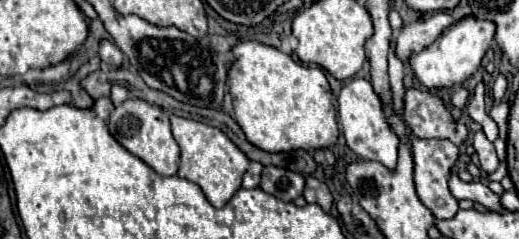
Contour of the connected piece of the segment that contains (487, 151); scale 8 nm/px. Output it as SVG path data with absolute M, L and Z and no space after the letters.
M477 131L477 133L475 133L475 137L473 137L473 147L475 147L477 155L479 155L481 169L483 169L485 173L495 171L497 165L499 165L499 159L497 159L497 153L495 153L493 143L485 137L483 131Z

